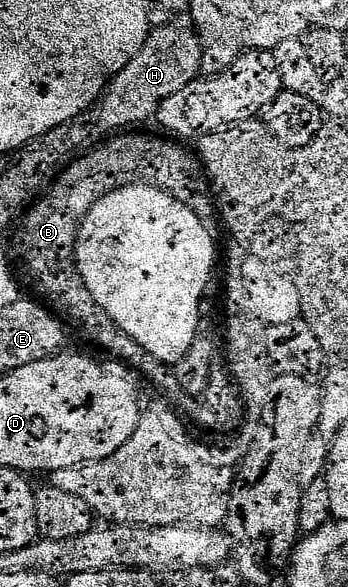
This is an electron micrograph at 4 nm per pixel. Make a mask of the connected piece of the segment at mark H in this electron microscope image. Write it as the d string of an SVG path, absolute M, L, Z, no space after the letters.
M171 22L155 27L132 62L128 62L128 66L124 66L124 70L116 73L107 84L106 91L93 109L95 122L106 134L142 126L138 124L144 123L149 116L151 119L161 104L176 94L176 90L184 90L184 86L199 79L202 72L202 42L189 27L177 28L176 25Z

